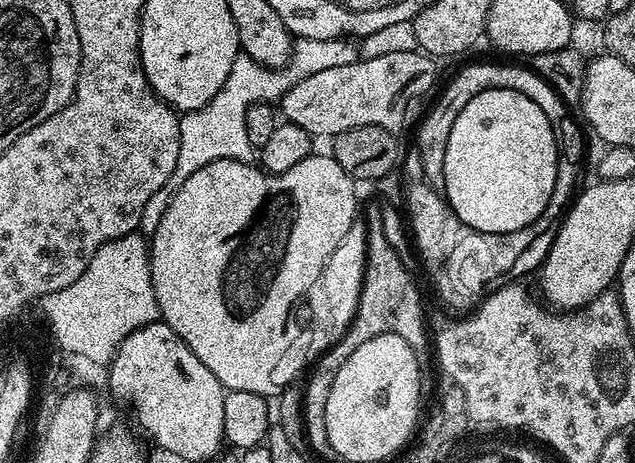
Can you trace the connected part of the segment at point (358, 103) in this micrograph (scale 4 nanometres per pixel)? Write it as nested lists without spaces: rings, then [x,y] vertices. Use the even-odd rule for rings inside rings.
[[[420,49],[391,52],[388,56],[361,58],[343,68],[326,68],[299,80],[279,99],[284,121],[314,136],[334,136],[360,126],[378,125],[394,132],[405,126],[409,101],[425,94],[437,78],[438,63]]]

